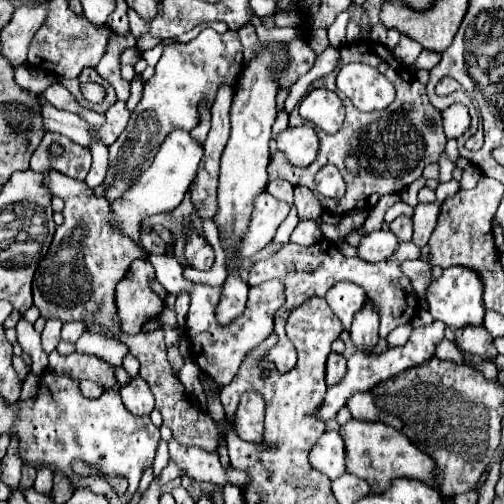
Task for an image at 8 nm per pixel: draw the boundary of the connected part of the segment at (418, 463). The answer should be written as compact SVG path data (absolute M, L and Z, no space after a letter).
M351 420L341 426L341 434L345 438L347 450L347 472L363 478L369 482L371 492L381 494L391 488L395 478L415 478L431 486L439 492L439 484L435 484L435 462L425 452L419 452L407 436L395 432L395 428L379 422L365 422L365 420Z

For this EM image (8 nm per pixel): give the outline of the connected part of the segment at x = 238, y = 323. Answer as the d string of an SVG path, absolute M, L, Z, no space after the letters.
M149 256L149 262L153 264L153 268L157 272L157 280L163 284L163 288L167 292L175 292L175 294L189 292L191 304L189 304L189 312L187 312L185 332L191 338L191 358L195 360L197 366L201 364L201 370L205 374L209 374L219 386L227 386L233 380L233 376L239 372L245 356L273 332L273 316L283 306L283 284L279 284L279 280L267 280L259 286L251 286L247 308L245 308L243 316L233 320L229 326L219 326L215 322L215 306L219 302L219 288L195 284L195 282L183 278L181 276L183 268L177 262L177 258Z

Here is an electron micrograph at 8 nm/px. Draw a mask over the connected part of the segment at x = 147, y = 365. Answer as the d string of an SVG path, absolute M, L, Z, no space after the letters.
M157 328L153 332L147 334L123 334L121 342L129 346L129 352L141 362L141 376L143 380L149 384L153 396L155 396L155 408L163 414L163 424L171 428L173 438L185 446L197 446L203 448L207 452L215 452L217 442L219 442L219 428L215 426L215 422L209 418L209 414L205 414L203 410L199 410L191 398L185 394L179 378L173 374L169 360L167 360L167 352L165 352L165 342L163 342L163 328Z

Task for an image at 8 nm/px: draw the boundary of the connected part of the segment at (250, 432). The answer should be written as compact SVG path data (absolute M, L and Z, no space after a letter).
M247 392L241 396L237 416L233 420L233 428L243 440L249 442L263 440L263 412L265 412L265 402L261 394Z

